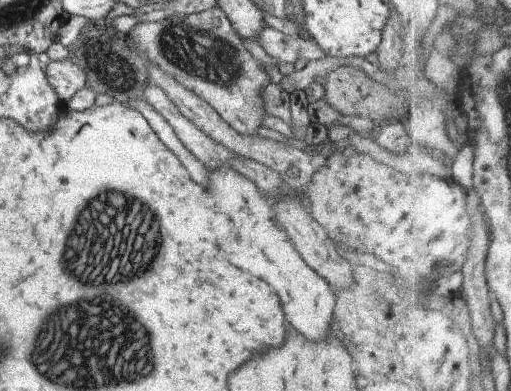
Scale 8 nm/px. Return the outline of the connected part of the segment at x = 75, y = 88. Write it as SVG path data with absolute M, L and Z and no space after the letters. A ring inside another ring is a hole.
M72 58L50 61L44 70L51 88L65 104L86 87L86 72Z

